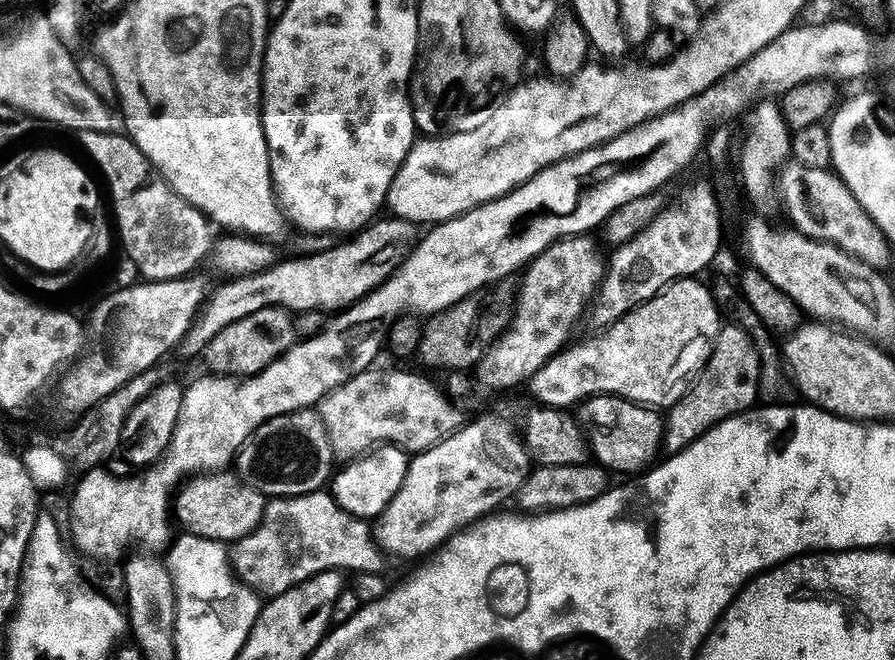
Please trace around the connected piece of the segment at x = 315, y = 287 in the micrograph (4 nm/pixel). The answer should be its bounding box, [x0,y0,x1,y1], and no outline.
[280,216,430,313]

